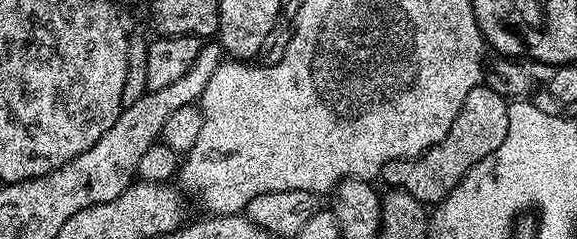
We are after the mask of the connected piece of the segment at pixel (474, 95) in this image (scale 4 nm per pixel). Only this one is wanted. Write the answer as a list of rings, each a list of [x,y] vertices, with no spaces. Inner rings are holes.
[[[485,85],[474,87],[465,97],[465,105],[461,105],[461,113],[457,113],[457,121],[445,133],[445,137],[437,145],[433,145],[423,155],[416,159],[394,159],[383,166],[381,179],[384,179],[391,189],[402,189],[415,198],[418,203],[434,205],[440,203],[448,193],[501,141],[505,141],[505,133],[509,129],[509,113],[507,112],[508,100],[493,93]]]

